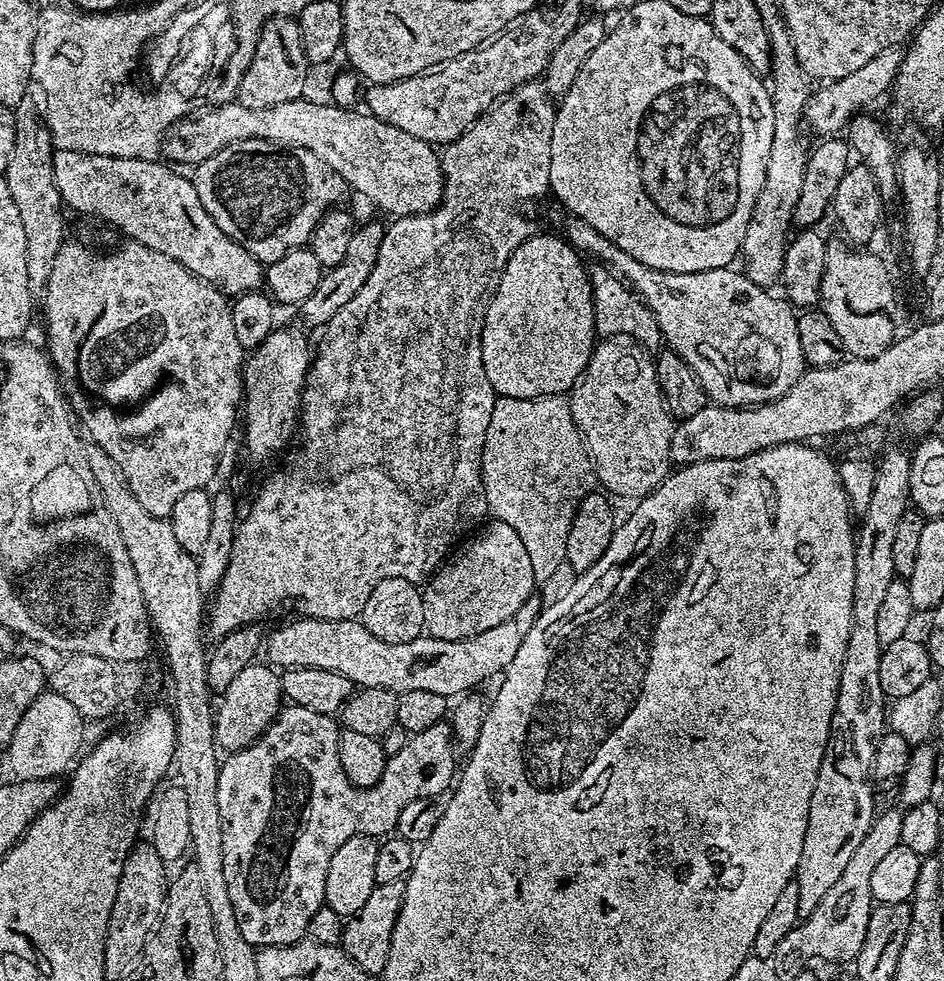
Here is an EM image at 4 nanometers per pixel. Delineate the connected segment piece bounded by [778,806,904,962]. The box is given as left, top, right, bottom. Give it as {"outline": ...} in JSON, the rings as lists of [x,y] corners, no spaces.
{"outline":[[[896,806],[885,807],[880,816],[872,821],[866,838],[854,850],[854,858],[850,858],[846,870],[842,870],[842,878],[822,894],[818,906],[811,916],[801,919],[796,927],[782,938],[780,952],[788,952],[788,948],[796,948],[802,952],[804,962],[811,960],[848,960],[854,962],[862,950],[862,942],[866,938],[866,926],[870,922],[870,914],[874,907],[872,891],[870,890],[870,874],[874,874],[874,866],[894,846],[898,846],[902,838],[902,820],[904,812]]]}

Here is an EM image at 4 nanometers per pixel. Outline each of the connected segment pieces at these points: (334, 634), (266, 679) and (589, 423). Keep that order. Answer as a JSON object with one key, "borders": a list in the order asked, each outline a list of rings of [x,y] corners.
{"borders":[[[[531,595],[512,617],[498,626],[454,641],[422,634],[417,640],[395,644],[383,635],[375,636],[366,625],[360,624],[359,619],[296,618],[293,624],[284,624],[266,636],[262,656],[269,665],[280,670],[334,670],[338,674],[346,674],[360,688],[385,688],[397,694],[425,690],[454,698],[456,694],[463,695],[462,692],[486,683],[491,676],[499,677],[508,669],[510,662],[514,662],[514,654],[518,654],[522,642],[526,642],[526,634],[530,634],[541,614],[542,603],[538,596]]],[[[253,662],[242,669],[222,693],[221,702],[214,712],[216,743],[221,749],[241,750],[255,744],[267,731],[281,711],[282,691],[280,676],[267,663]]],[[[627,338],[600,340],[592,350],[592,358],[583,376],[577,380],[570,393],[570,403],[574,422],[580,428],[584,443],[588,445],[588,454],[592,458],[593,468],[596,469],[597,481],[601,485],[605,484],[603,487],[613,497],[621,496],[624,500],[639,502],[655,492],[673,471],[670,442],[674,417],[664,404],[664,391],[656,376],[655,359],[636,341]]]]}

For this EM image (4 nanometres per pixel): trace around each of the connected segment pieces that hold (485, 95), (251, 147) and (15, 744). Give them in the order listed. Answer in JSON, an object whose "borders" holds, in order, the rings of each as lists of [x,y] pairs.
{"borders":[[[[564,4],[561,8],[537,6],[528,12],[526,23],[528,28],[516,26],[511,30],[505,30],[495,40],[485,43],[475,52],[462,54],[435,70],[421,72],[418,76],[404,78],[393,84],[373,84],[365,87],[365,92],[364,89],[362,92],[362,104],[363,100],[365,104],[363,107],[382,122],[398,130],[406,130],[406,134],[414,134],[414,138],[422,138],[428,144],[433,146],[451,144],[467,128],[471,128],[480,117],[495,108],[505,96],[509,96],[515,88],[523,84],[531,84],[537,78],[543,77],[554,52],[582,23],[582,15],[580,16],[580,8],[576,4]]],[[[243,140],[231,144],[229,148],[224,148],[195,165],[193,172],[196,173],[191,173],[192,185],[198,190],[198,198],[202,206],[206,206],[210,218],[214,218],[218,230],[241,244],[264,266],[278,262],[278,258],[282,258],[282,254],[290,250],[305,247],[311,241],[312,231],[318,226],[320,219],[329,210],[335,209],[339,205],[336,203],[350,192],[342,174],[326,166],[326,162],[318,158],[318,154],[310,154],[310,150],[301,148],[281,150],[264,140]]],[[[51,690],[41,692],[40,697],[28,707],[26,714],[22,714],[6,749],[8,764],[16,775],[15,779],[50,780],[59,777],[59,772],[66,771],[68,763],[70,768],[81,755],[80,743],[84,740],[84,727],[84,717],[78,714],[78,710],[74,710],[68,699],[62,698],[62,694]]]]}

